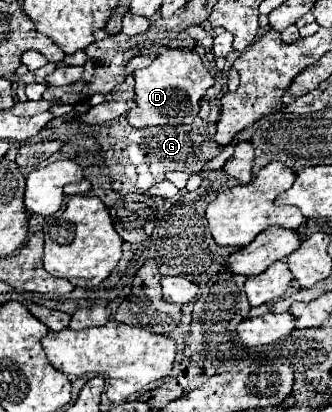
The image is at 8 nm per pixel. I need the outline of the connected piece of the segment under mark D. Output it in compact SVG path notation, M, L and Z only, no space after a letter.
M168 49L158 55L148 67L134 71L134 101L136 109L128 111L128 123L132 127L150 125L178 125L178 109L184 99L202 99L206 89L214 83L200 57L190 49Z

